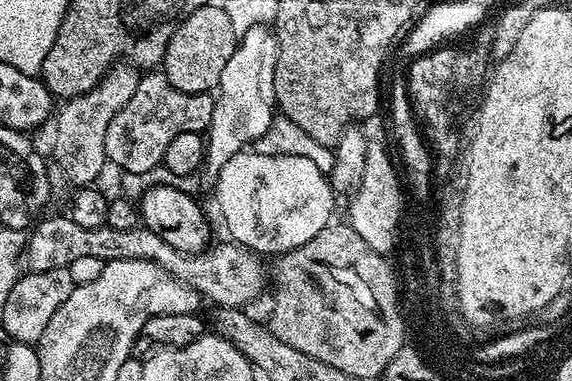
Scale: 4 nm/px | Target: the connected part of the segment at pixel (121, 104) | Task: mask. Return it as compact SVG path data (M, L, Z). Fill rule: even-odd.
M120 61L107 71L107 75L89 93L66 100L54 116L55 123L55 163L63 170L63 175L71 185L91 185L108 166L105 153L105 133L109 121L125 109L129 97L133 97L139 84L141 71L126 61Z

